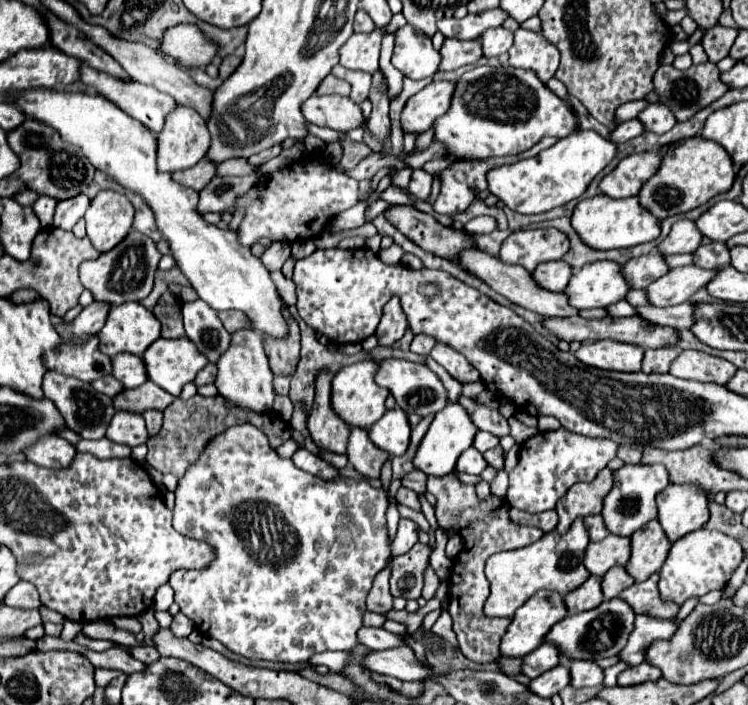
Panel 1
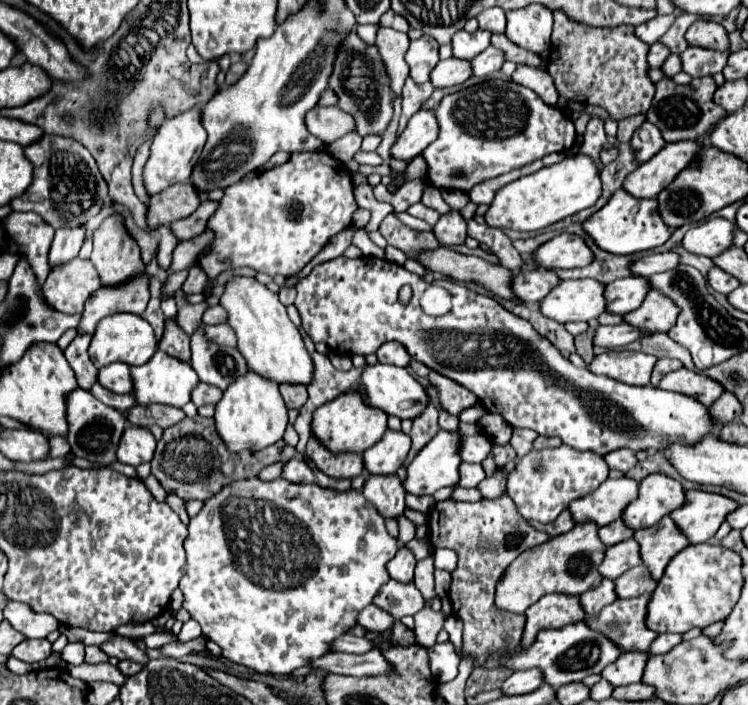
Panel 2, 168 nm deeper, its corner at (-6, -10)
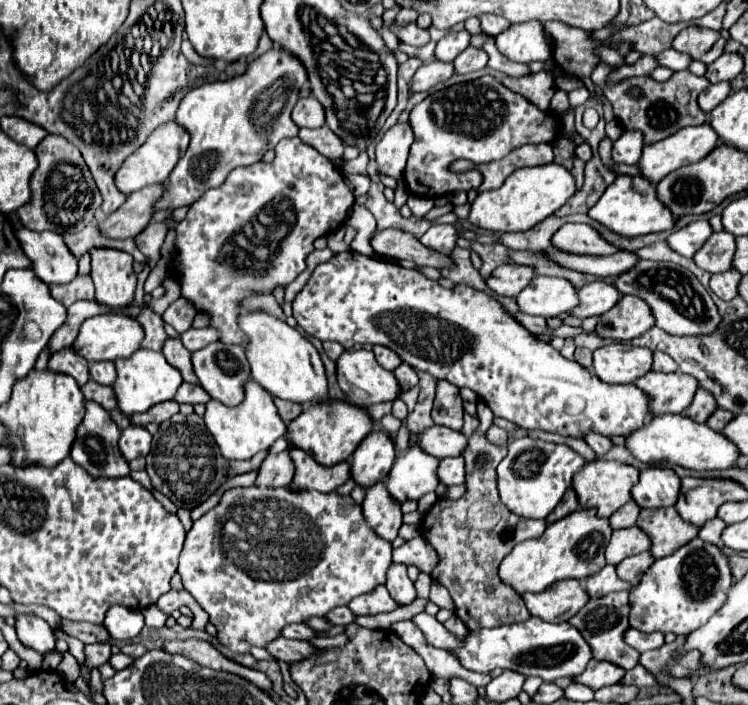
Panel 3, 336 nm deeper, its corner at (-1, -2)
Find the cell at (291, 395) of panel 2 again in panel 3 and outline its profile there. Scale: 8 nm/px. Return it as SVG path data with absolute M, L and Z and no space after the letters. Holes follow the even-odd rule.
M275 399L275 407L277 407L277 411L285 423L293 421L303 411L303 407L297 407L297 403L285 403L283 399Z

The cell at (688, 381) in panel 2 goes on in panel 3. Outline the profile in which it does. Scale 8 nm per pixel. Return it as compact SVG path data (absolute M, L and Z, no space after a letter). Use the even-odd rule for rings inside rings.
M649 371L647 375L635 379L633 385L645 391L645 395L649 397L651 415L681 413L685 407L689 407L695 391L699 389L697 381L681 371L677 373Z

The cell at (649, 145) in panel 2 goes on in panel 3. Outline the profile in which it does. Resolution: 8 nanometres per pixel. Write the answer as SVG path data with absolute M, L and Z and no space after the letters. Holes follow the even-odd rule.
M625 131L613 143L613 151L611 151L613 165L619 165L619 163L633 165L633 163L637 163L639 157L641 157L641 149L643 149L641 133L639 131Z

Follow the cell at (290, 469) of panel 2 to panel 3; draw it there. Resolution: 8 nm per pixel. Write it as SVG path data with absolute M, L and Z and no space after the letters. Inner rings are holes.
M289 451L279 455L267 455L259 465L255 487L287 487L293 477L293 463L289 463Z

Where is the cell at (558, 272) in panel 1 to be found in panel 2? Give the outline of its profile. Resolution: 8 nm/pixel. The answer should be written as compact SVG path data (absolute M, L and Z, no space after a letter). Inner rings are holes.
M532 269L532 271L520 271L514 275L514 295L520 301L526 303L540 303L556 285L560 283L560 277L550 269Z

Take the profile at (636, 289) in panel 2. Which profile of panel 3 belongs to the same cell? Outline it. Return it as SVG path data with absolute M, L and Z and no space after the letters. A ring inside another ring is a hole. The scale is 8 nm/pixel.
M593 281L581 287L577 291L577 297L579 297L579 305L567 313L577 319L587 319L609 311L619 301L621 295L617 295L617 289L613 285L607 285L603 281Z

